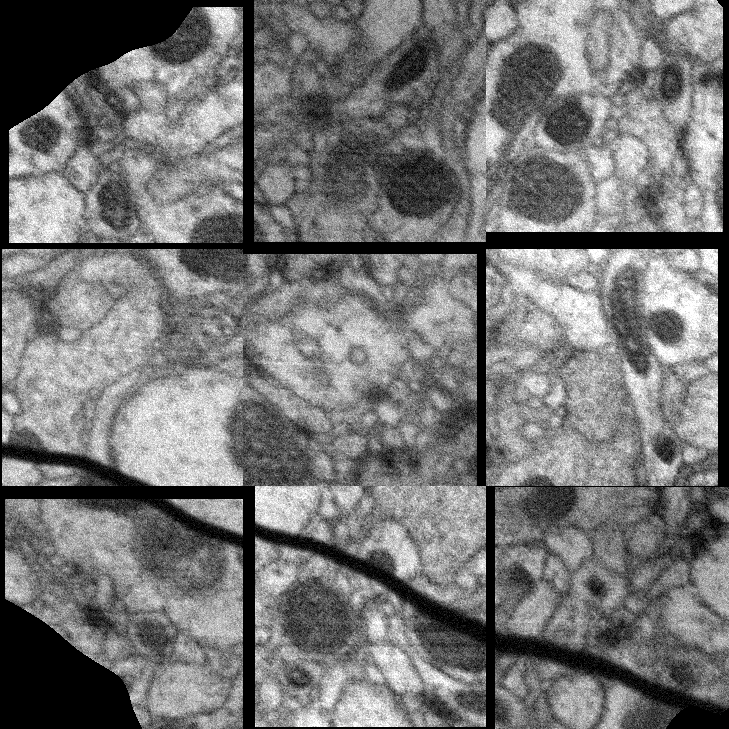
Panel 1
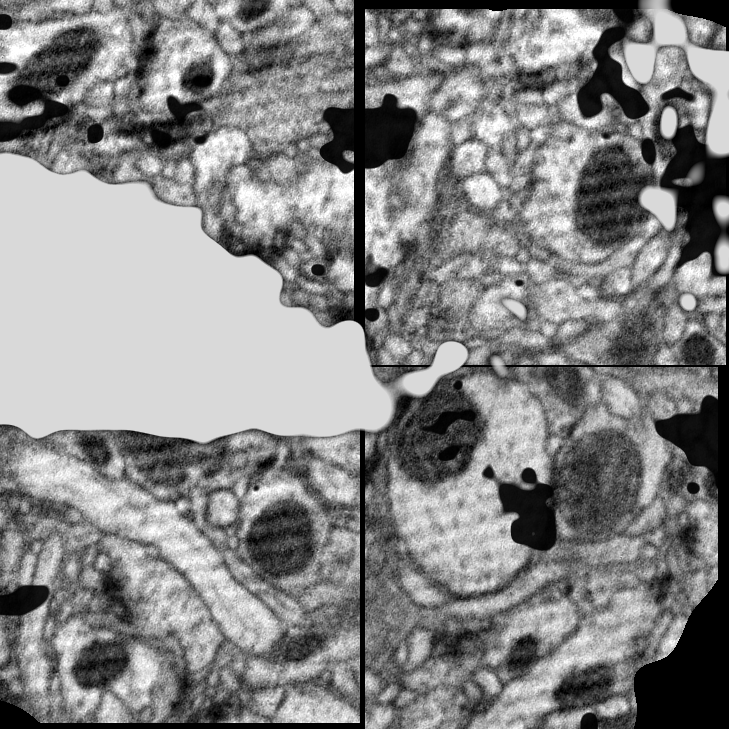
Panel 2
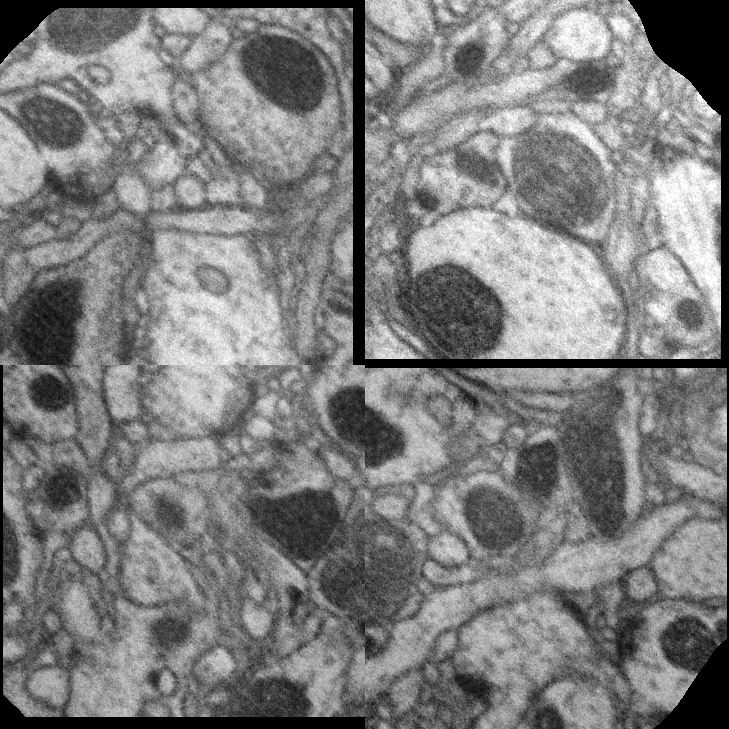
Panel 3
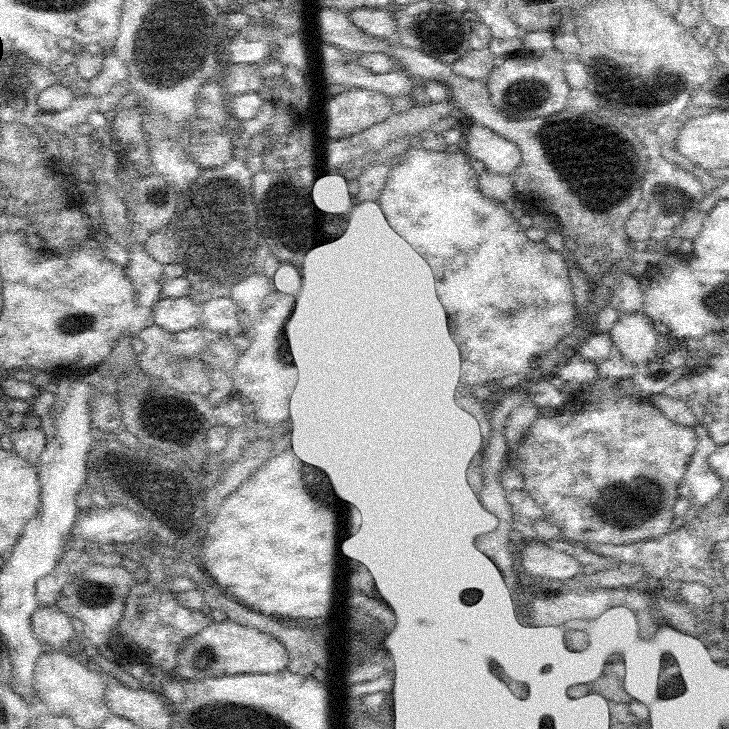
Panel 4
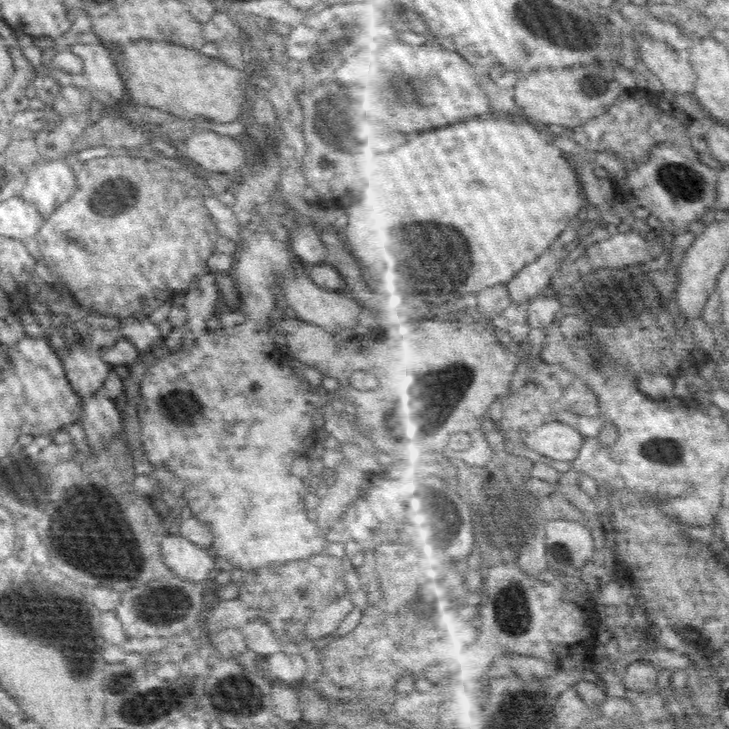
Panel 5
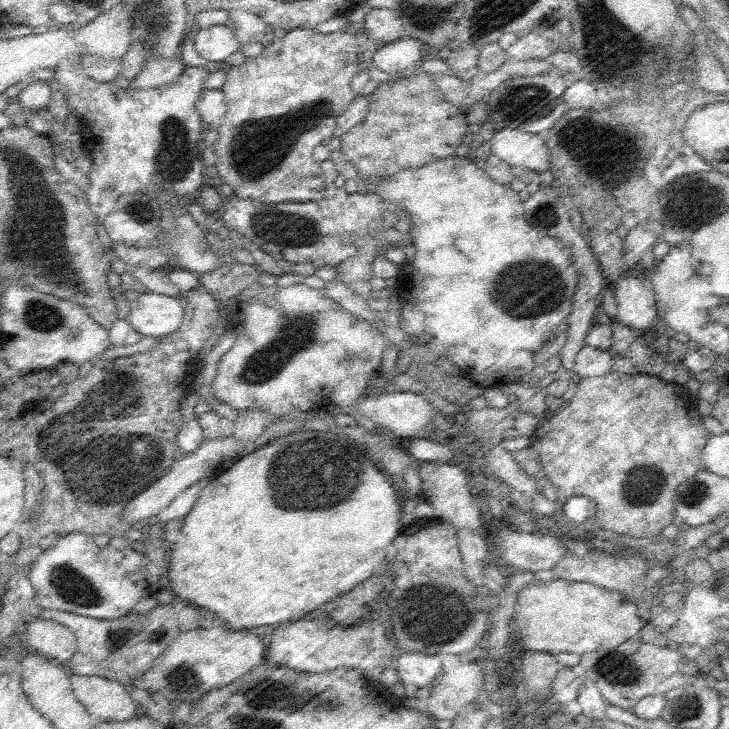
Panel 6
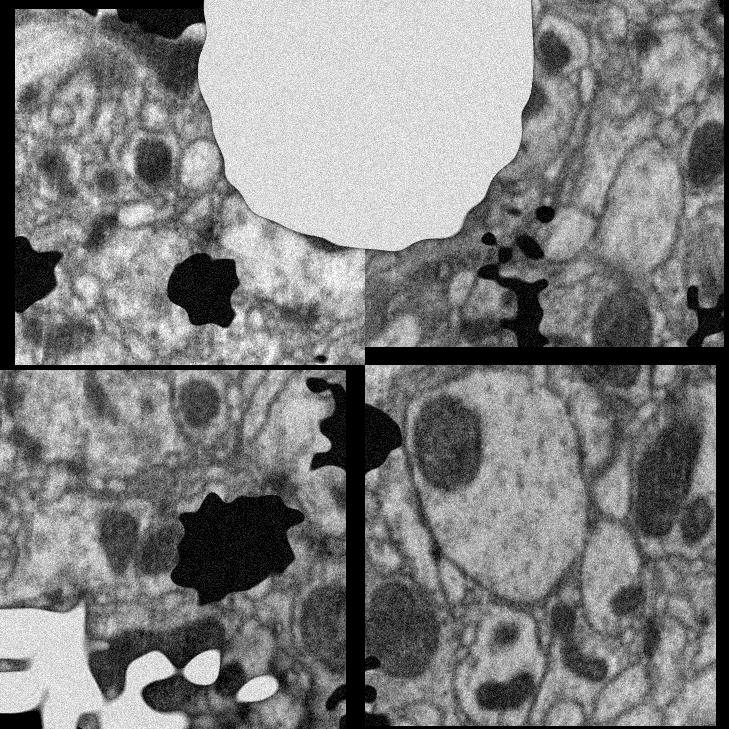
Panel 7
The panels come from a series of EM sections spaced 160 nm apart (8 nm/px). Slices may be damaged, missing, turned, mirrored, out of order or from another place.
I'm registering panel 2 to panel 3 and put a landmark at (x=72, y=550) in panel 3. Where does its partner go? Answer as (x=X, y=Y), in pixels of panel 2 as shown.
(x=56, y=161)

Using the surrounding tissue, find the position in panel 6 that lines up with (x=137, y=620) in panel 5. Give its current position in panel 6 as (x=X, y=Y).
(x=549, y=82)

